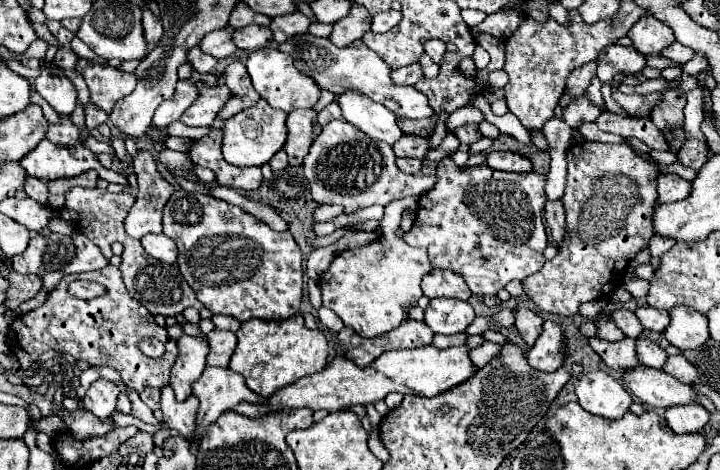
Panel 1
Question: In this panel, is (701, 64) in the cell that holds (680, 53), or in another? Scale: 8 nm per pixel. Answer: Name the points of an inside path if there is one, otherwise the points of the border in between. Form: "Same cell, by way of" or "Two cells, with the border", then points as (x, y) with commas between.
Two cells, with the border (682, 66), (685, 63), (688, 63), (691, 59), (693, 59), (696, 53)

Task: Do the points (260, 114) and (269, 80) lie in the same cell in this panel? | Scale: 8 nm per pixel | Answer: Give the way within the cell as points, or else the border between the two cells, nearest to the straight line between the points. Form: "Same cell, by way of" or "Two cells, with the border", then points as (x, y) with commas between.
Two cells, with the border (262, 98), (265, 101), (267, 101), (267, 103), (271, 105), (271, 107), (274, 107), (275, 109), (282, 109), (285, 113), (288, 114)

